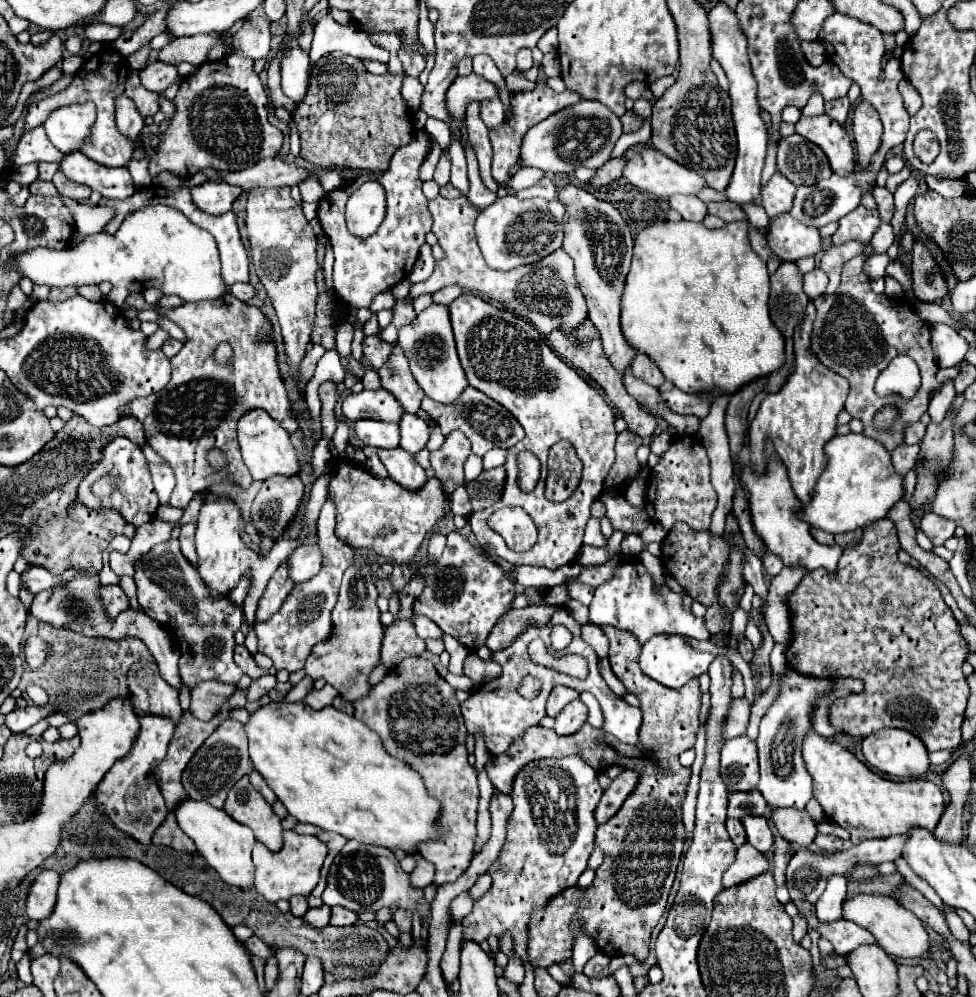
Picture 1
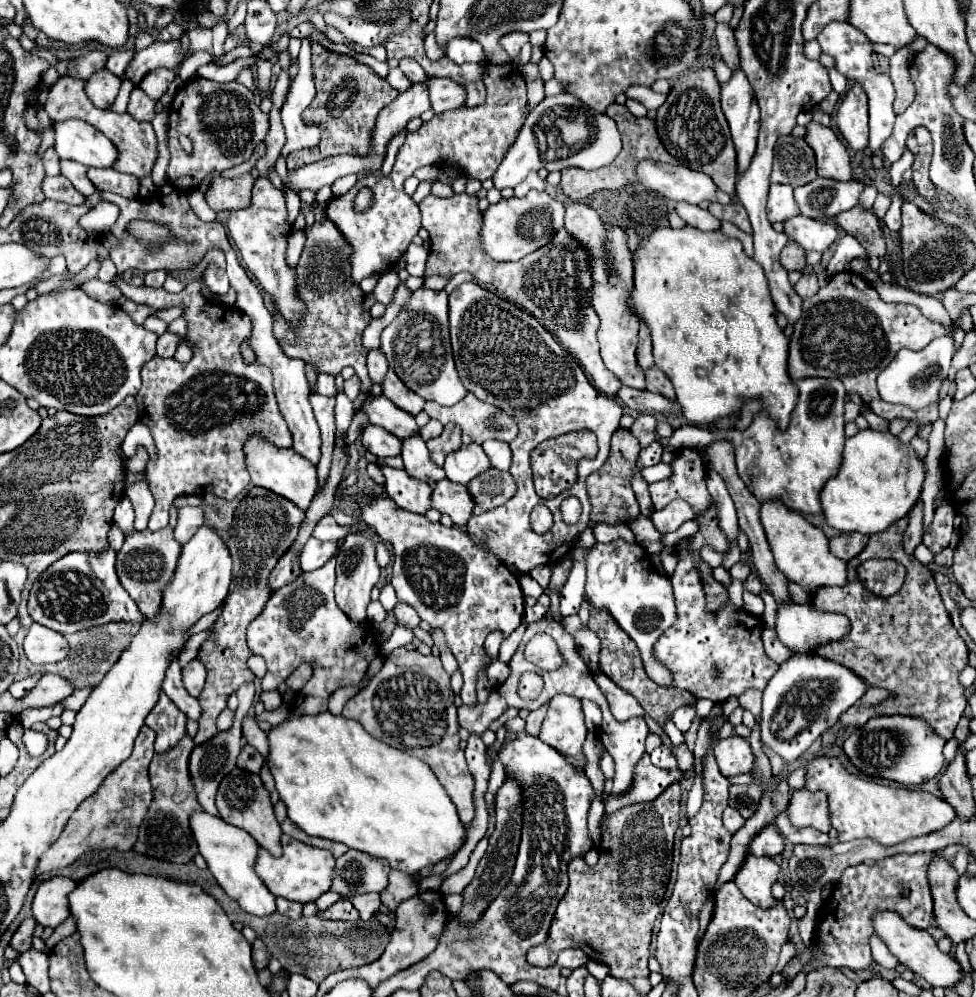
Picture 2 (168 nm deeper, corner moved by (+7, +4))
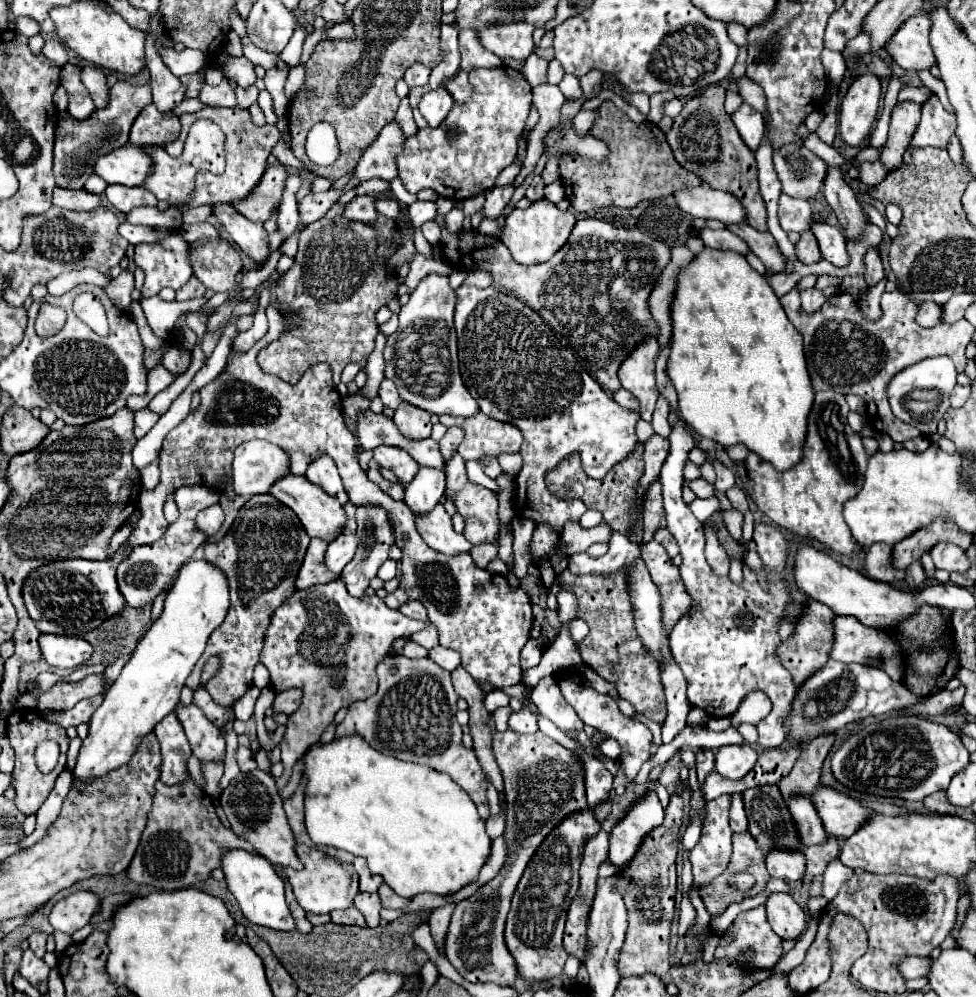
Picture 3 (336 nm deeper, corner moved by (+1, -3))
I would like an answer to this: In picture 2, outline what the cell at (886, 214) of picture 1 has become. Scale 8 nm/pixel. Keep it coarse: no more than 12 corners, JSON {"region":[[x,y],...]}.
{"region":[[863,205],[833,219],[869,251],[869,265],[879,268],[885,239],[879,217]]}

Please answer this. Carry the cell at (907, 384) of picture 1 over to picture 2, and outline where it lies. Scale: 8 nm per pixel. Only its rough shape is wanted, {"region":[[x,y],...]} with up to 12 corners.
{"region":[[955,341],[901,349],[877,377],[887,403],[921,409],[939,399]]}

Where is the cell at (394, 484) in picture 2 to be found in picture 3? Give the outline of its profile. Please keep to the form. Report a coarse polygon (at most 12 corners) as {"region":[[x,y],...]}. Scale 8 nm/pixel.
{"region":[[441,504],[417,518],[421,538],[447,556],[473,548]]}

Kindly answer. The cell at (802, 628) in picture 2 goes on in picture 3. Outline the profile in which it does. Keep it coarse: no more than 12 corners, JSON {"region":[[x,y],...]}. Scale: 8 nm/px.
{"region":[[835,618],[831,658],[881,668],[897,682],[903,654],[887,632]]}

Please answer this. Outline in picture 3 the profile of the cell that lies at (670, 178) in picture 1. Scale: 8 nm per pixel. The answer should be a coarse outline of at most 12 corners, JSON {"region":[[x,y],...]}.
{"region":[[707,184],[679,190],[679,208],[725,226],[747,220],[737,196]]}

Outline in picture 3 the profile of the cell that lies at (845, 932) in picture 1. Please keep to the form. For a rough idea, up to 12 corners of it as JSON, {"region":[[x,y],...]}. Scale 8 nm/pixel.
{"region":[[909,956],[901,962],[907,980],[927,978],[929,958]]}

